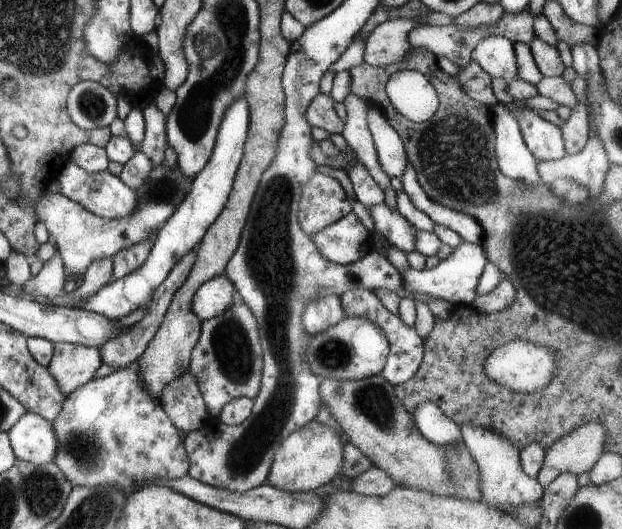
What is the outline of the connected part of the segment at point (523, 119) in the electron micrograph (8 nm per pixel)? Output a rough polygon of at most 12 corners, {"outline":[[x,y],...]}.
{"outline":[[503,104],[536,160],[563,157],[561,128],[536,112]]}

